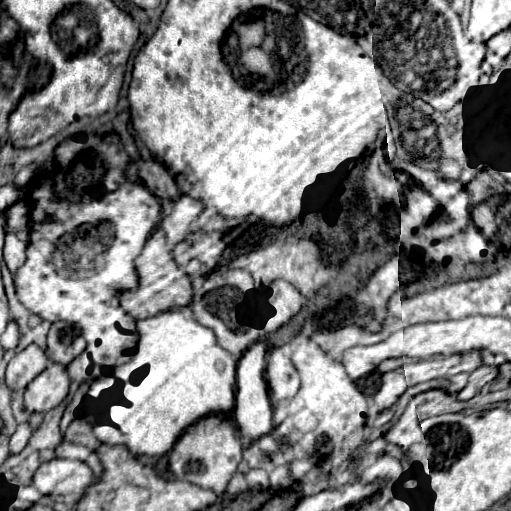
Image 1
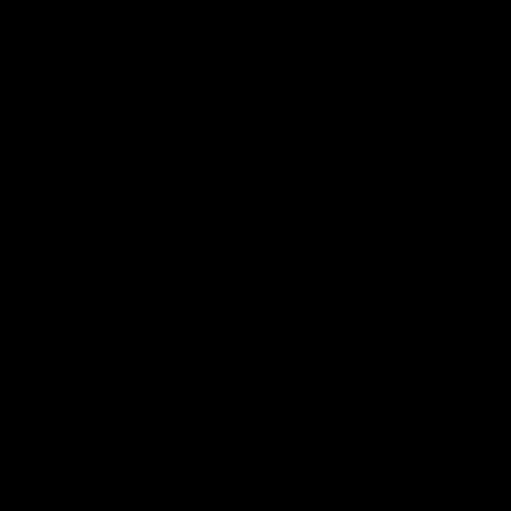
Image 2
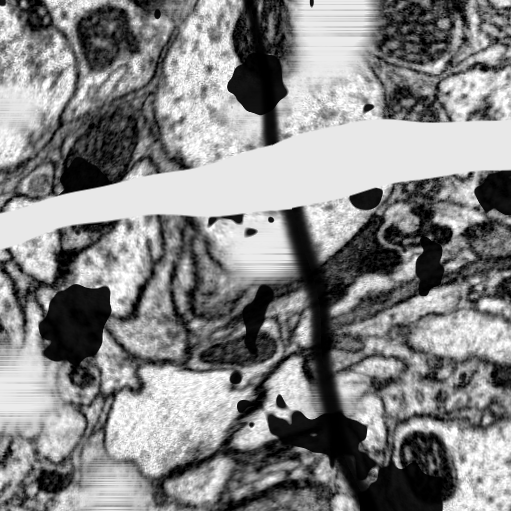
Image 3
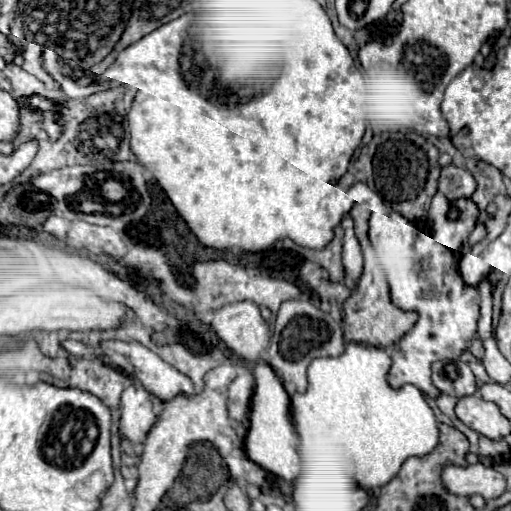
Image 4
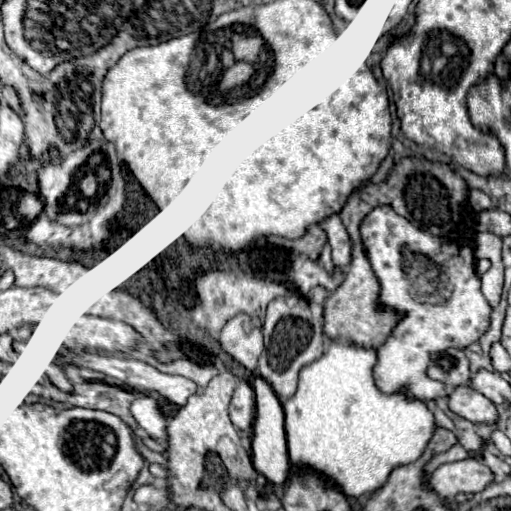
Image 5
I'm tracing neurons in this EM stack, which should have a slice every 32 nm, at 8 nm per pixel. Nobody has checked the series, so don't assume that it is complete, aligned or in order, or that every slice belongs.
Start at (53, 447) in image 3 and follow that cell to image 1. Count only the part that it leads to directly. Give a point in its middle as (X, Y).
(52, 385)

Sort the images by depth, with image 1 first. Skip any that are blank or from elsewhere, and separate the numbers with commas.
1, 5, 4, 3

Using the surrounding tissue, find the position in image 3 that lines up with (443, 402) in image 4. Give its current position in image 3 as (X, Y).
(95, 410)

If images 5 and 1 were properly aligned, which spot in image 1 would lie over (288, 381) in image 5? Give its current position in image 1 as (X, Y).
(228, 339)

